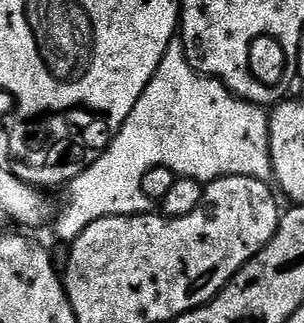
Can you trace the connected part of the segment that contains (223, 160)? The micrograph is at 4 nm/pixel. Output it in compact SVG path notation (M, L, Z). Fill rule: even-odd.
M178 40L164 52L164 60L148 80L148 88L144 88L136 108L128 112L128 120L124 120L106 151L68 183L70 195L52 222L55 236L65 244L73 244L96 220L147 213L142 181L144 172L157 166L203 184L231 176L269 183L274 177L267 111L237 98L217 78L194 70Z

